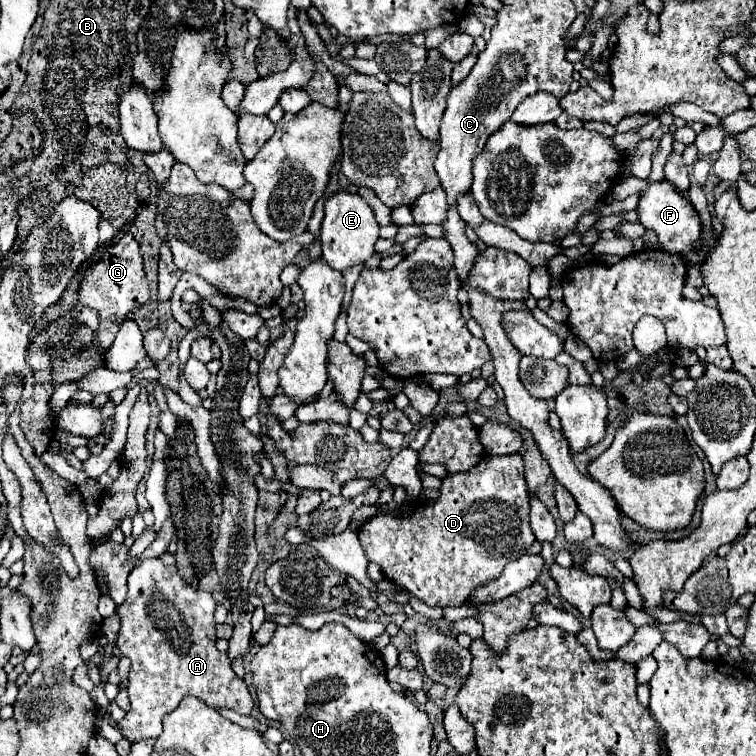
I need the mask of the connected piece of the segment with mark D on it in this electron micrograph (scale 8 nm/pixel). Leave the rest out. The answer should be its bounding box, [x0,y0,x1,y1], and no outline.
[358,454,536,608]

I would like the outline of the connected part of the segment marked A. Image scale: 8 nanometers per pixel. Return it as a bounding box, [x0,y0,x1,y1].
[116,558,254,742]

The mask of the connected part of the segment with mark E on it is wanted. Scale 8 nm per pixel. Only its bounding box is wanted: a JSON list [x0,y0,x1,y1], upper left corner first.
[322,192,378,272]

